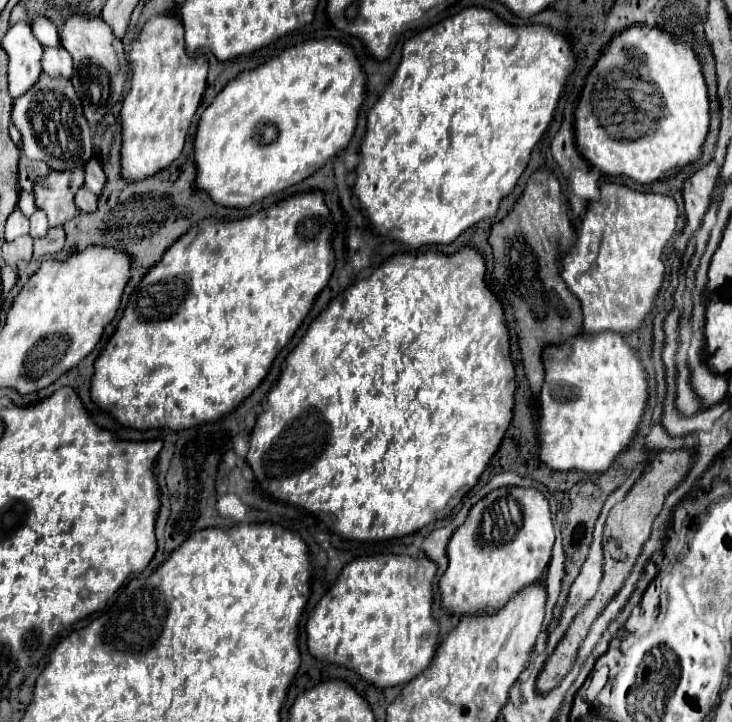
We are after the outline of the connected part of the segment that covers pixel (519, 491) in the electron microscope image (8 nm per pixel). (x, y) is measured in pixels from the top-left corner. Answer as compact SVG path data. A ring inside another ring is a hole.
M499 488L491 492L471 508L467 520L455 530L455 534L449 540L447 546L449 566L439 580L441 608L451 616L495 614L517 592L541 580L551 558L553 542L555 542L555 532L553 532L549 502L537 488ZM511 510L519 510L519 516L513 518Z

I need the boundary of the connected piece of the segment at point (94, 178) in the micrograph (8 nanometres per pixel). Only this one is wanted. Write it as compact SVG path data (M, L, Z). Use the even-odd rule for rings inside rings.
M89 160L85 164L85 186L87 186L87 190L101 194L105 182L107 182L107 178L105 178L105 172L103 172L99 160Z

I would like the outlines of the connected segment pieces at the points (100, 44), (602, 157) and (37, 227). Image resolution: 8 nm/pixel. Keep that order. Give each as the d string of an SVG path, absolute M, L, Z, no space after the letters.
M75 12L65 20L65 24L59 28L59 38L61 46L73 56L71 84L83 100L85 118L89 122L99 122L99 116L105 116L105 112L111 110L123 96L127 80L127 60L123 44L113 36L111 28L101 16L91 18L83 12Z
M631 26L609 40L585 78L575 110L575 140L579 154L603 174L627 176L639 184L667 178L697 160L707 130L709 100L699 60L691 46L675 42L671 34L657 26Z
M37 210L31 218L31 228L29 228L29 234L33 238L39 238L39 236L45 236L45 232L49 230L49 224L47 224L47 216L43 214L43 210Z

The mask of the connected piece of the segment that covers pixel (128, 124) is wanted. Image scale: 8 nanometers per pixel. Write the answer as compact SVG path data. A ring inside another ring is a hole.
M167 14L151 16L135 34L129 48L129 64L131 84L121 106L121 176L127 182L137 182L151 174L157 174L159 170L165 170L167 166L171 166L171 162L175 162L175 158L179 158L185 144L185 134L191 126L191 120L197 112L197 106L207 86L209 66L203 56L189 56L185 52L183 26L177 18Z

